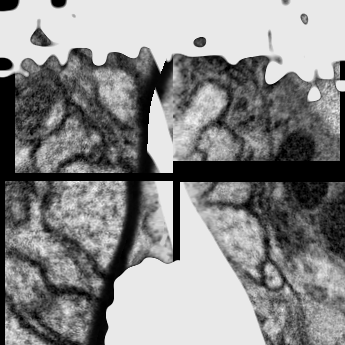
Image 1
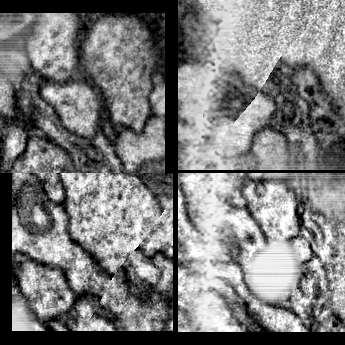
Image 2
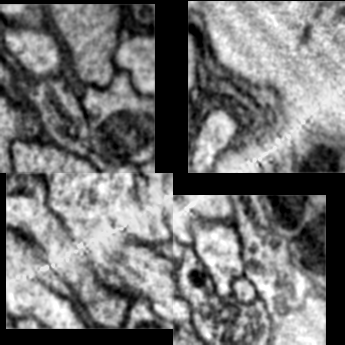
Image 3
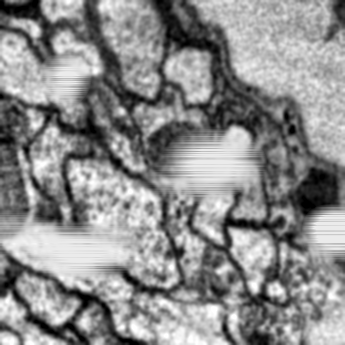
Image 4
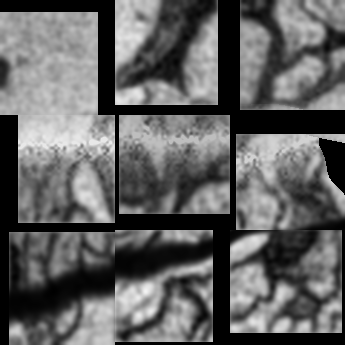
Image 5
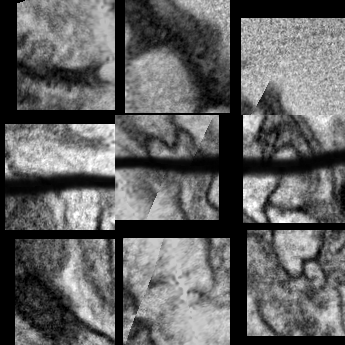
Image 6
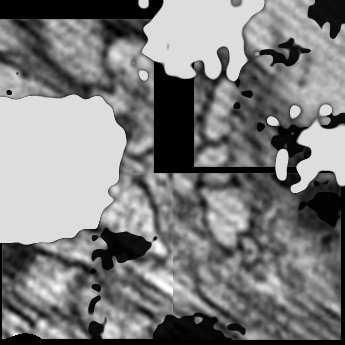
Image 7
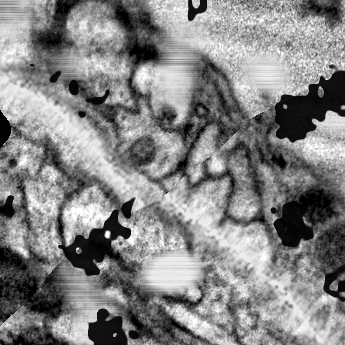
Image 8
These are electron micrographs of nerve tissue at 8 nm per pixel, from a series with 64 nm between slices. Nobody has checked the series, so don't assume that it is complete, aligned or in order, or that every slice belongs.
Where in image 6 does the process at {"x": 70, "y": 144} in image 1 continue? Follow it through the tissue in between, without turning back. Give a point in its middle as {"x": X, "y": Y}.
{"x": 86, "y": 197}

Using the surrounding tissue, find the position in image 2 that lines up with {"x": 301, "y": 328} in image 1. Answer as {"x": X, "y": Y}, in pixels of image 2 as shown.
{"x": 330, "y": 298}

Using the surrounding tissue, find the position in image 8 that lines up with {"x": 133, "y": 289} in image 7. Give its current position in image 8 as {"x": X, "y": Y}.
{"x": 164, "y": 330}

